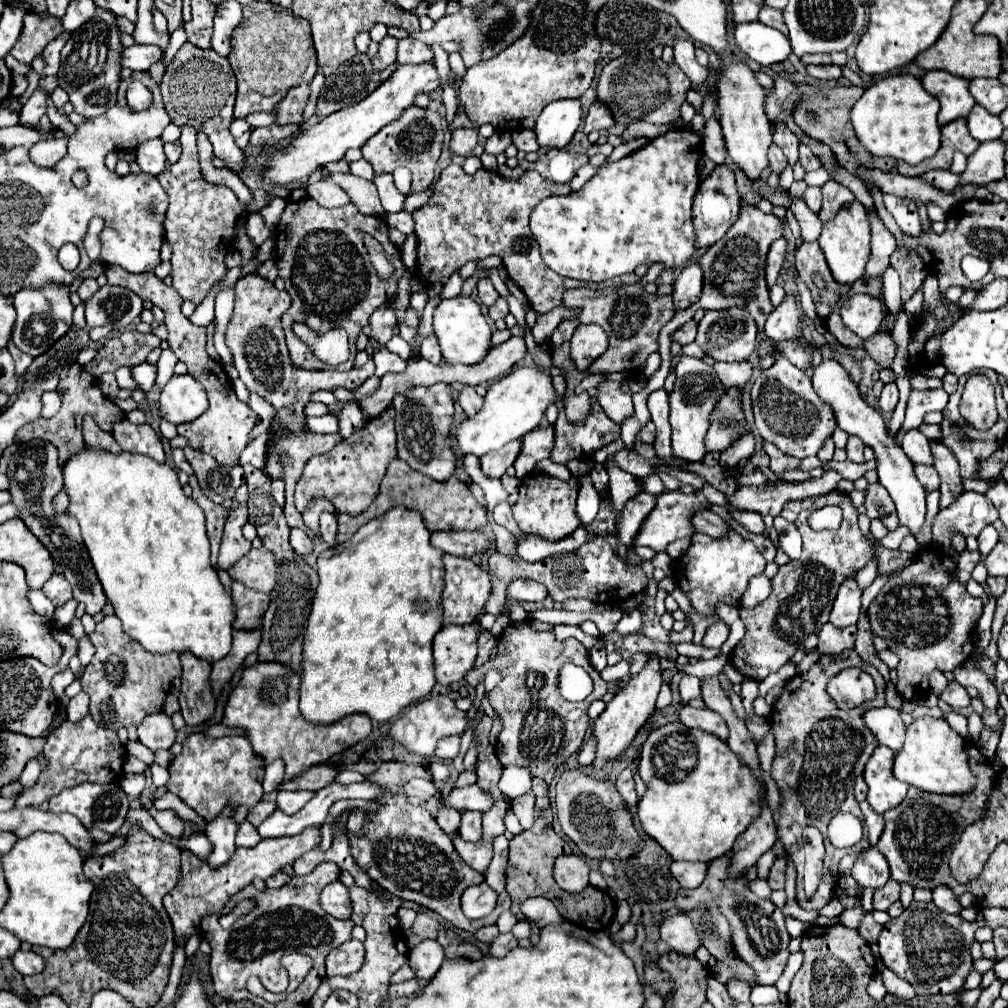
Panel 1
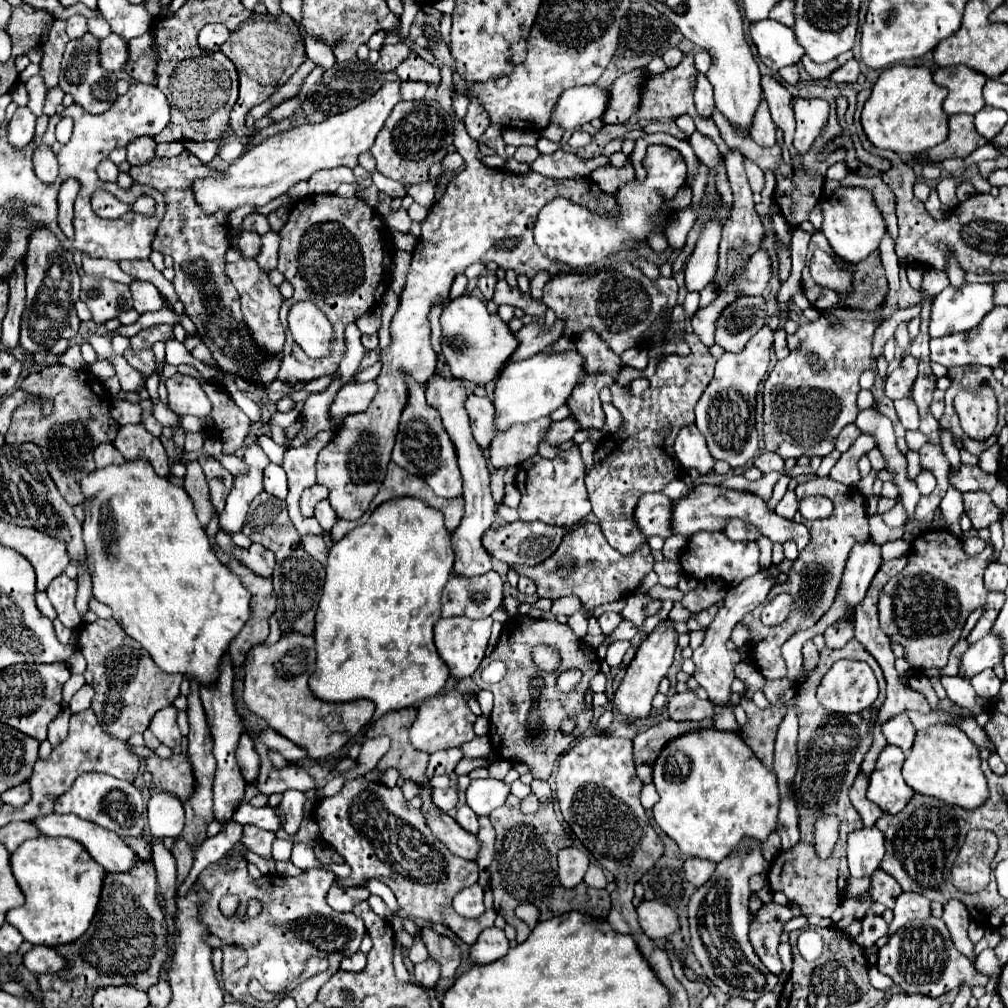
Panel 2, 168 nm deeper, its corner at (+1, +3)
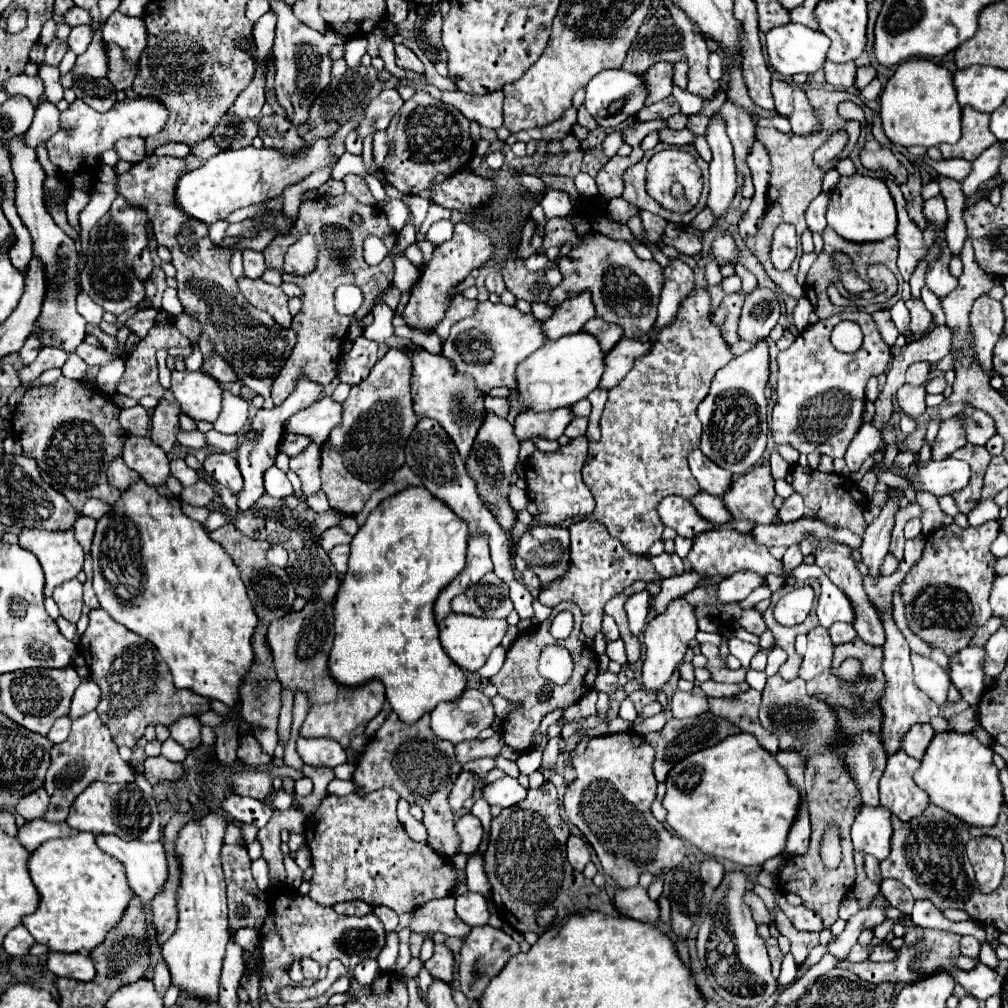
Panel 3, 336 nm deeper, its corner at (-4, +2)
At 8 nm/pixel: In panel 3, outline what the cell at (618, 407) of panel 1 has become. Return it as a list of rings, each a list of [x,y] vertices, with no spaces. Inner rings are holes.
[[[592,318],[590,322],[584,324],[584,332],[588,334],[594,334],[594,338],[600,342],[604,354],[608,350],[612,350],[612,346],[616,346],[616,342],[622,338],[622,330],[620,326],[614,326],[614,324],[608,324],[600,318]]]

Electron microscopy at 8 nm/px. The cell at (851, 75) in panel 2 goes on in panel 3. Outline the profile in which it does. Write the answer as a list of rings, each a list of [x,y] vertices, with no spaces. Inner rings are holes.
[[[862,66],[856,72],[856,88],[862,90],[866,84],[870,84],[876,78],[876,70],[872,66]]]

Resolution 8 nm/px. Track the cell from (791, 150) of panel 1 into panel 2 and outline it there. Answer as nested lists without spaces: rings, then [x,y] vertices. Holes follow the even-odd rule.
[[[765,75],[761,79],[761,87],[763,87],[763,93],[767,97],[773,123],[783,131],[785,143],[791,145],[793,133],[795,133],[795,119],[793,119],[793,109],[791,109],[793,95],[789,93],[789,89],[785,85],[781,85],[771,75]]]

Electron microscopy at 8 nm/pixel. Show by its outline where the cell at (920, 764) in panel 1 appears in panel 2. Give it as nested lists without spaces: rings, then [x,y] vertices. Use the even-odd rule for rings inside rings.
[[[933,725],[925,731],[917,731],[915,745],[903,763],[903,779],[917,793],[967,811],[981,807],[989,797],[987,779],[981,771],[979,747],[957,725]]]

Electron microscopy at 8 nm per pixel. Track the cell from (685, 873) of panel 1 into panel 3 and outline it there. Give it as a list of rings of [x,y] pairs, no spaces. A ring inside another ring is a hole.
[[[704,860],[702,864],[700,864],[700,876],[702,876],[702,880],[708,884],[708,886],[712,886],[712,888],[716,888],[718,884],[720,884],[720,880],[722,880],[722,876],[724,876],[724,866],[718,862],[718,860]]]

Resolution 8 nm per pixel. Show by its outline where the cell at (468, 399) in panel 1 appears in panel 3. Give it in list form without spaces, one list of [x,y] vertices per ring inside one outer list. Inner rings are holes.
[[[486,412],[484,422],[476,436],[476,446],[472,446],[466,462],[468,474],[476,480],[480,498],[484,502],[490,502],[492,514],[504,530],[512,530],[516,524],[516,514],[508,506],[508,486],[510,486],[510,476],[514,472],[514,466],[518,462],[518,448],[520,448],[520,442],[514,436],[514,426],[506,418],[494,412]]]

